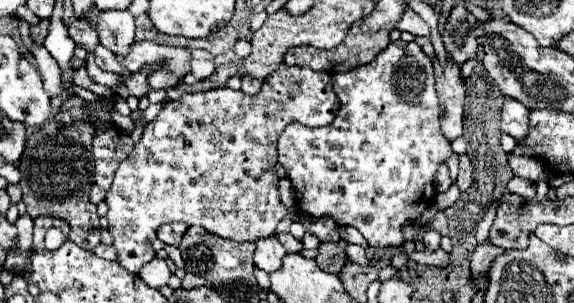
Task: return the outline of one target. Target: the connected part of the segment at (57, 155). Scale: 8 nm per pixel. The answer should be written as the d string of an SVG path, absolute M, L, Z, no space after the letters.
M71 95L53 119L49 119L41 129L29 135L23 157L19 161L19 169L23 175L23 203L27 205L27 215L31 219L37 219L39 215L63 219L71 227L71 241L83 249L95 249L101 243L97 207L87 197L93 177L91 137L95 133L95 125L85 121L85 113L89 113L89 109L99 119L109 121L109 111L105 111L101 103L87 103L81 97Z

